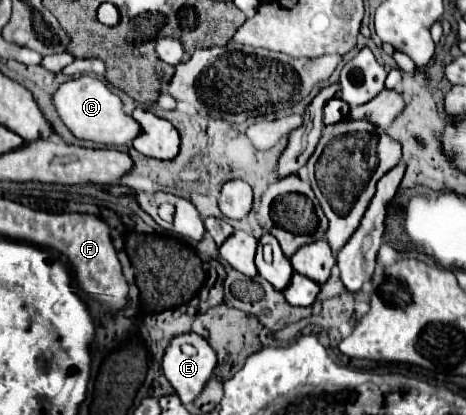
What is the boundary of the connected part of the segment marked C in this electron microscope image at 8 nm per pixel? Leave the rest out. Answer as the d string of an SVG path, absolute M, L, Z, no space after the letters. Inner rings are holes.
M80 76L76 80L64 82L52 98L62 122L80 140L90 140L106 146L126 146L132 144L132 140L142 132L142 126L124 112L120 96L116 96L102 80L94 76Z

